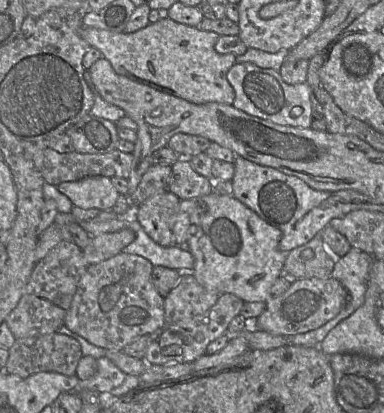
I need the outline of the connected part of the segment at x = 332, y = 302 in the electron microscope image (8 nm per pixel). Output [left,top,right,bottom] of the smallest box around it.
[251,278,348,336]

